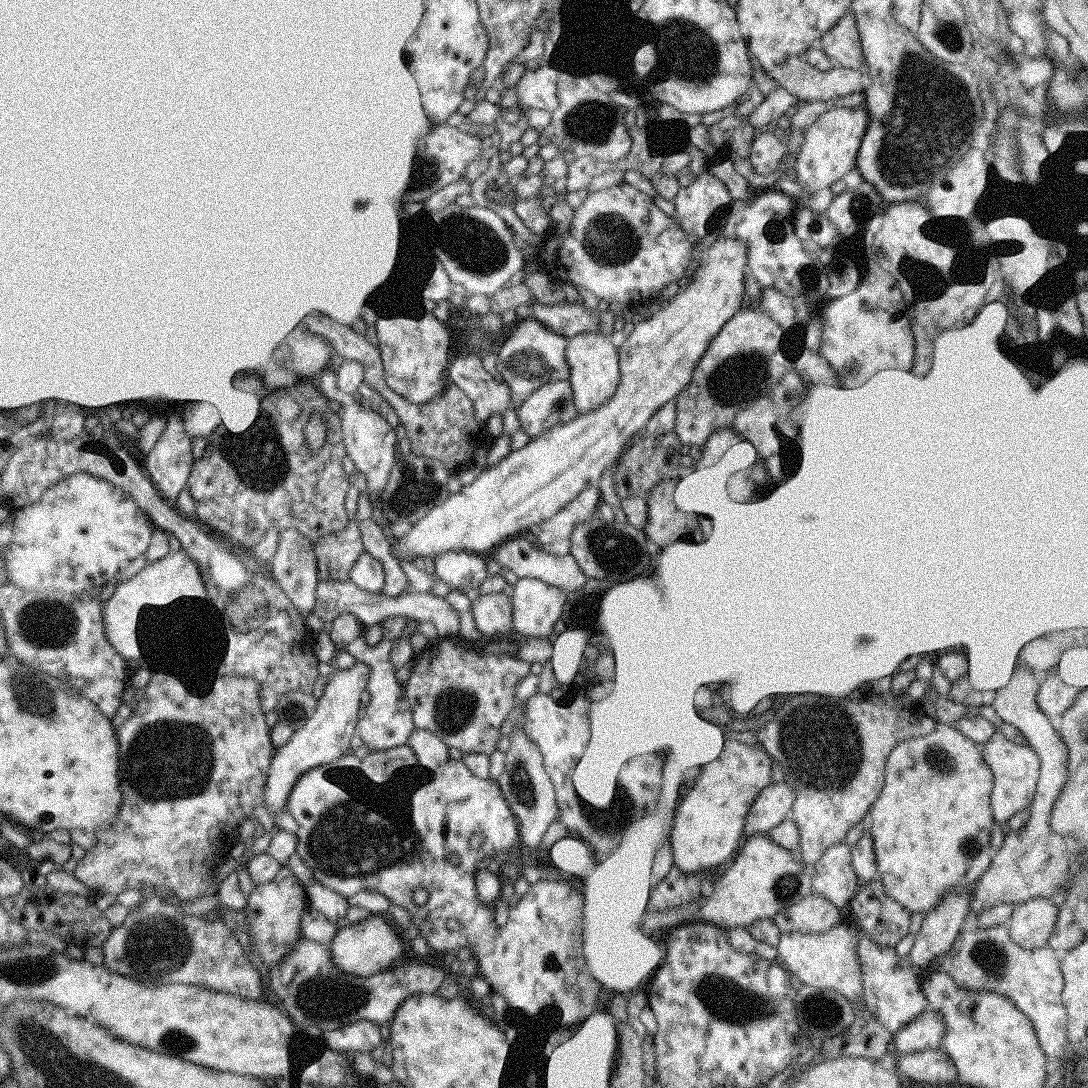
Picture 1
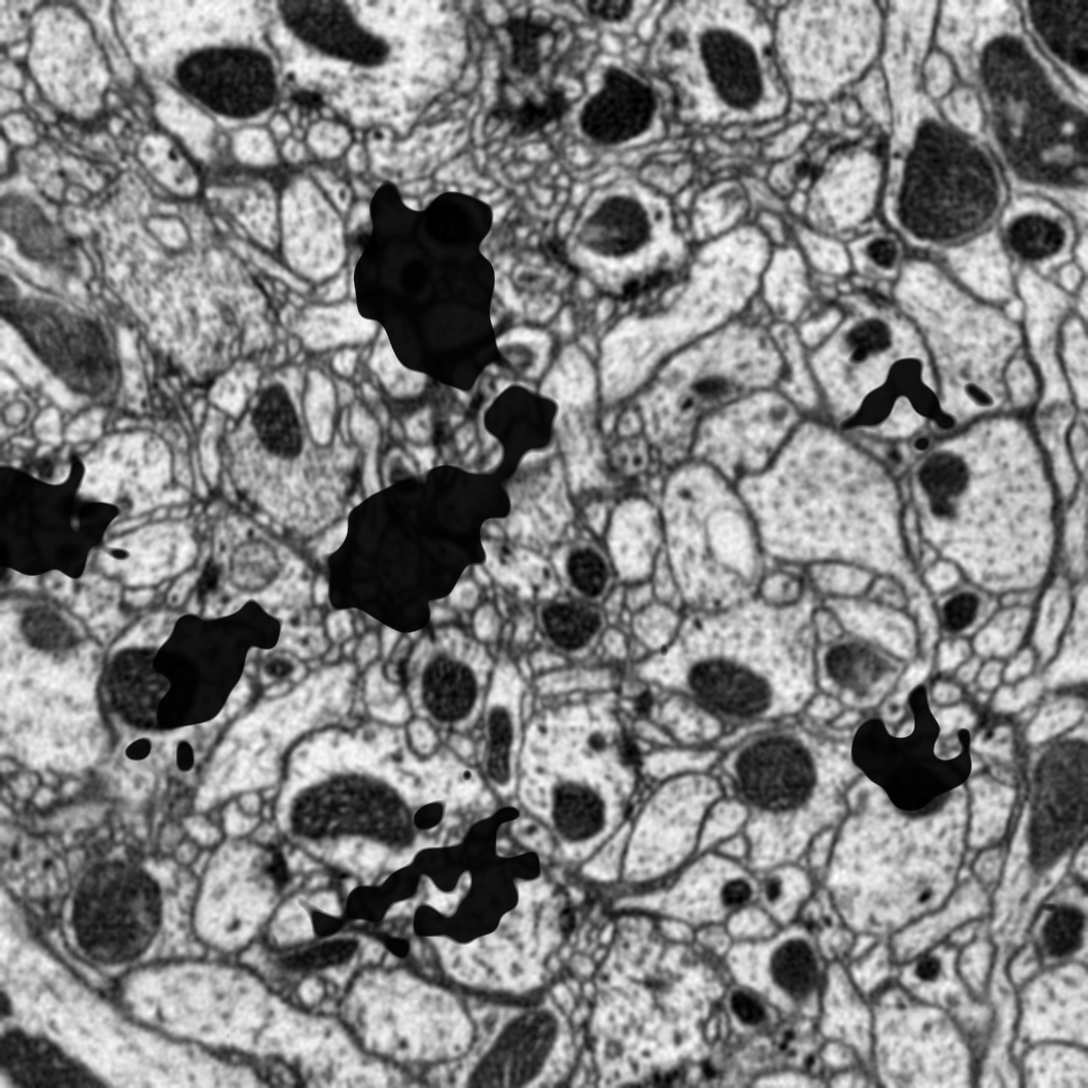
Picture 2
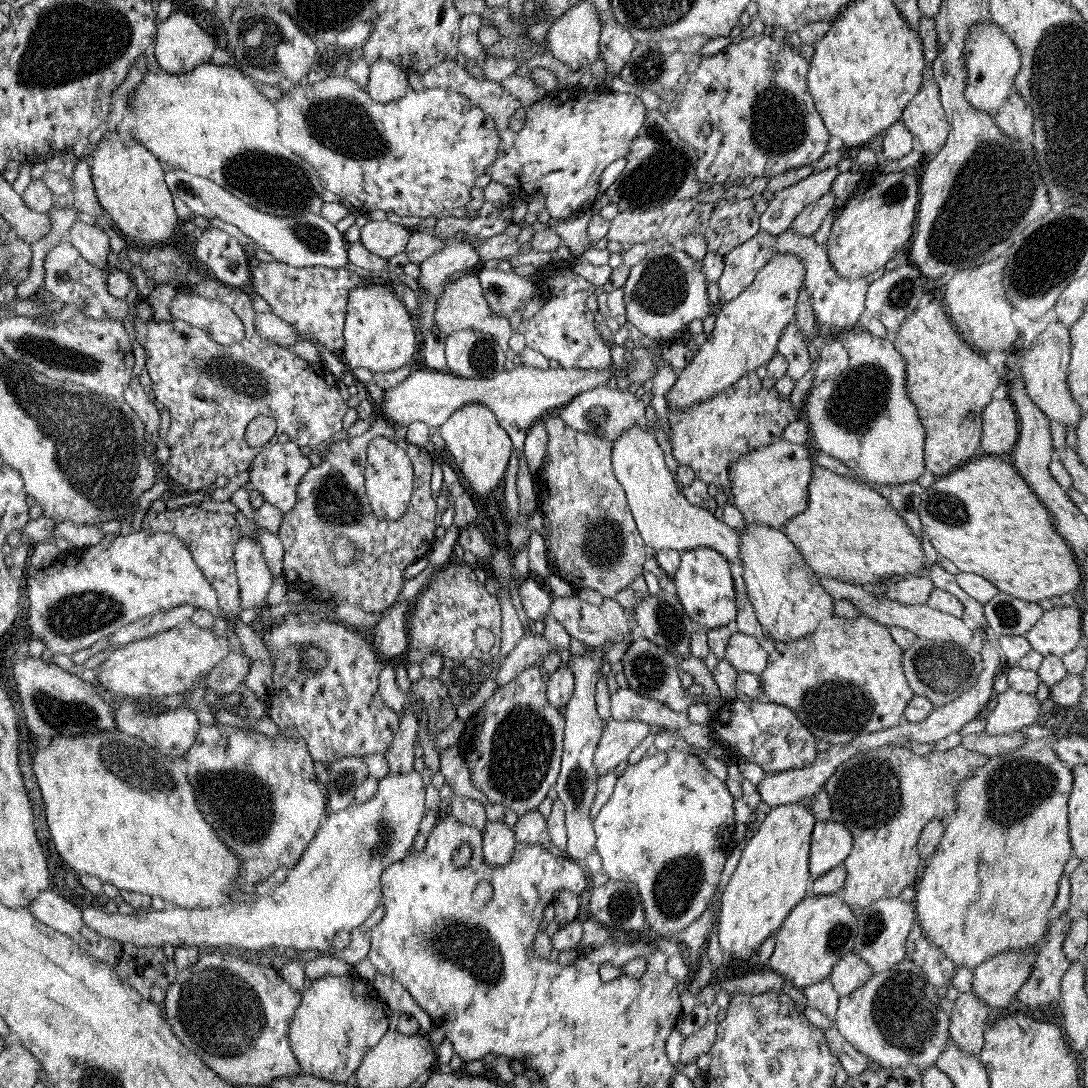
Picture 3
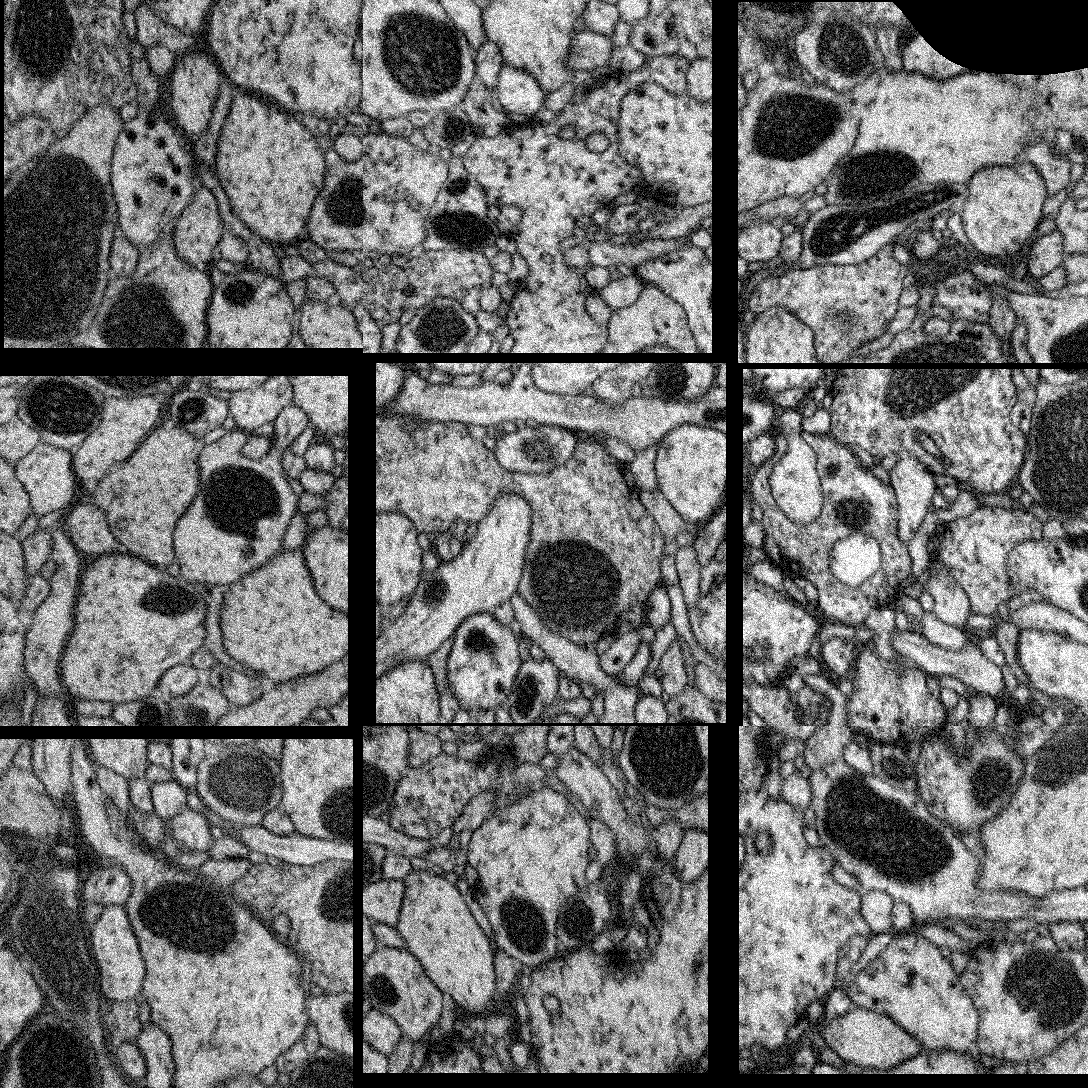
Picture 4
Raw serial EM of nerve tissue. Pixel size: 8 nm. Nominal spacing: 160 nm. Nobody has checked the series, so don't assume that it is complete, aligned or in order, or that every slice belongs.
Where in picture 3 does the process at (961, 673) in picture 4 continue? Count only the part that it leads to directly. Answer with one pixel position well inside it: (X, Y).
(228, 675)

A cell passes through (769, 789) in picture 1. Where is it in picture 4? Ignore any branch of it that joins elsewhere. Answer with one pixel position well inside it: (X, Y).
(379, 901)

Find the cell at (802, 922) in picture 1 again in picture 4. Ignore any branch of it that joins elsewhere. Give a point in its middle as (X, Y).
(382, 1032)

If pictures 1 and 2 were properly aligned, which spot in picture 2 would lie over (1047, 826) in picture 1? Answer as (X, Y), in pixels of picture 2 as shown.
(1014, 859)

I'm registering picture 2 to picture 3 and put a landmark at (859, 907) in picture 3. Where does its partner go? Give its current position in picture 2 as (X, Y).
(750, 875)

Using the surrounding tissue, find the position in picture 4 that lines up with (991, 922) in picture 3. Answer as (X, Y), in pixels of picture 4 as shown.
(221, 1031)

